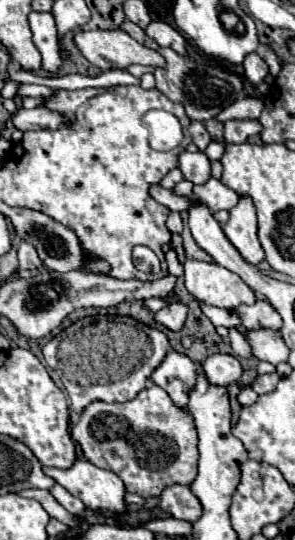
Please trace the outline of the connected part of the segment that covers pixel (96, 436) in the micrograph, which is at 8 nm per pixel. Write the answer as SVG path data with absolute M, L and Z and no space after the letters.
M148 384L134 400L122 404L92 402L80 412L78 422L72 424L72 438L80 444L84 456L94 466L114 472L128 492L136 492L144 498L160 496L160 492L170 484L192 484L198 474L198 438L194 418L186 408L176 406L168 392L156 384Z

